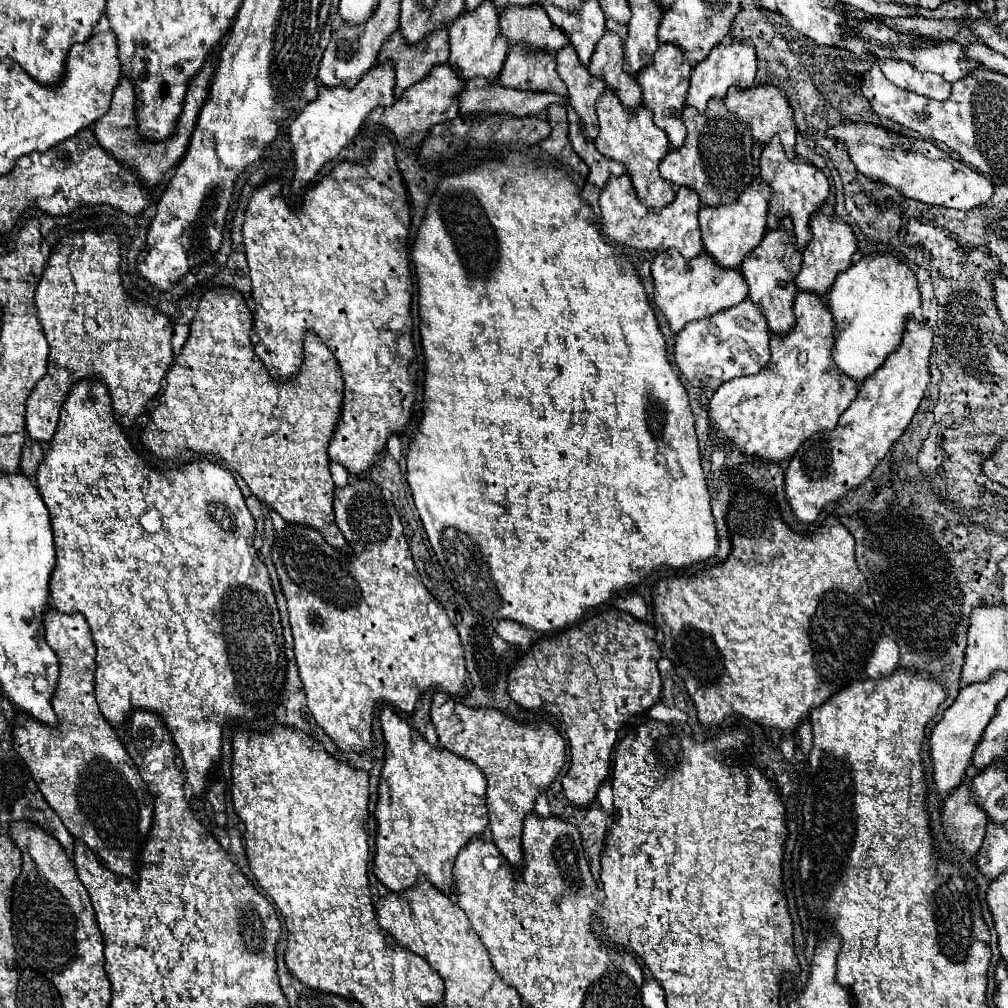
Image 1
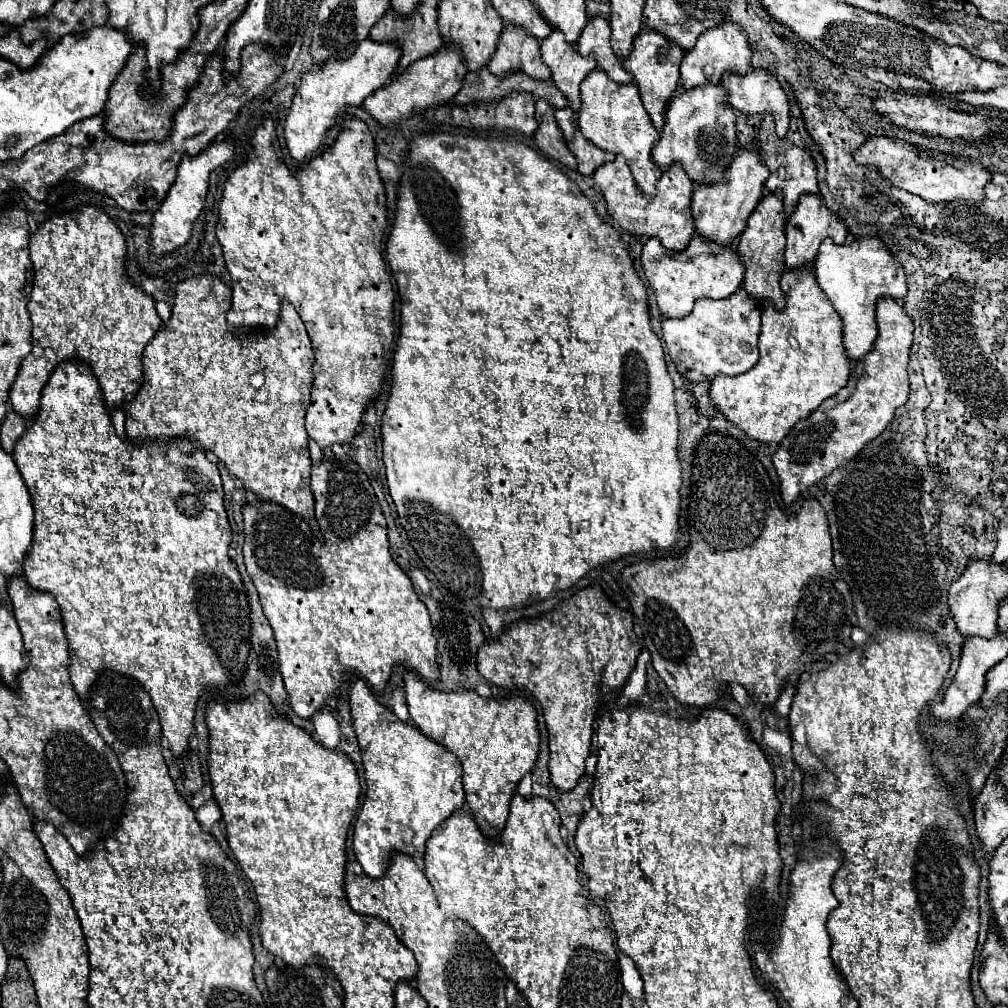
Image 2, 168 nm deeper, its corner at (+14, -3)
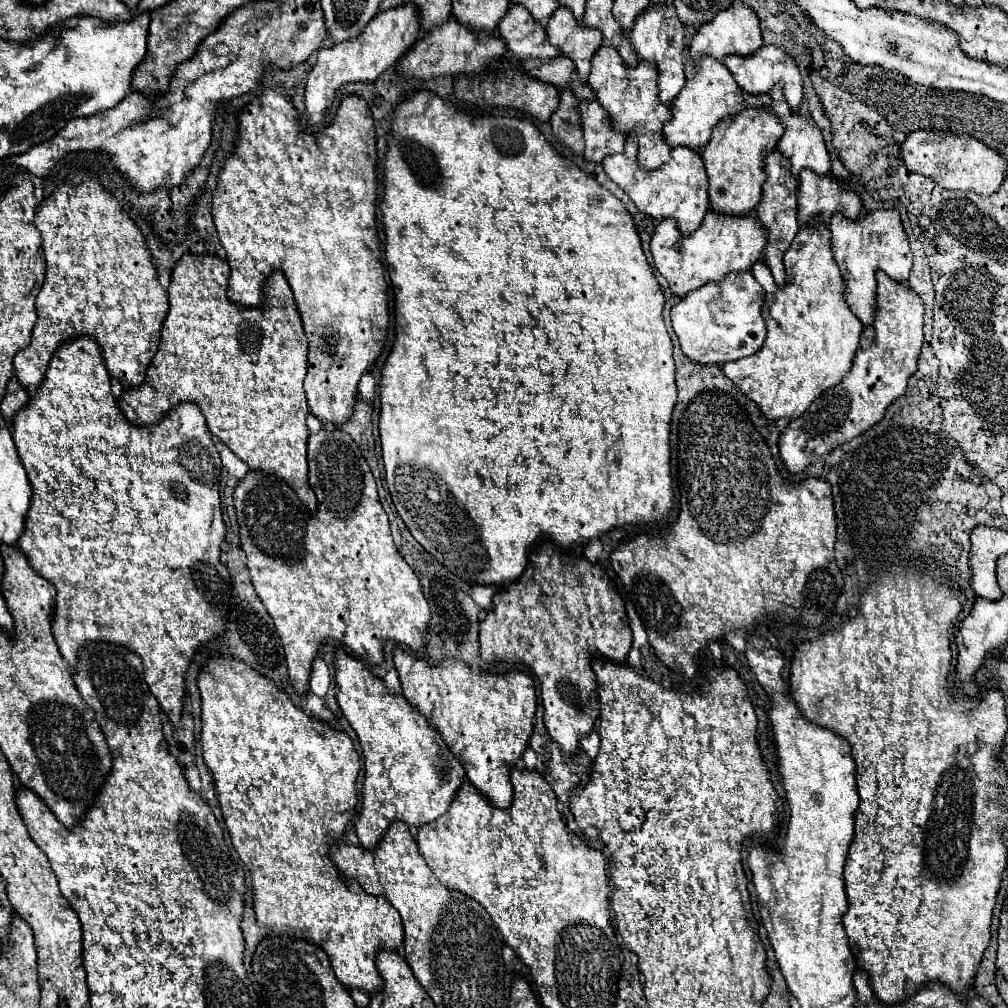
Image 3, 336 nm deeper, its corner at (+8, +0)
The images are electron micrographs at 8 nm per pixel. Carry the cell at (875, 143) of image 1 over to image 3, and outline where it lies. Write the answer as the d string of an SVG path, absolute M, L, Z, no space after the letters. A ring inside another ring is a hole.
M923 129L909 133L901 143L901 161L911 173L931 177L943 189L973 191L979 195L995 193L1001 187L1005 175L1005 159L1001 159L997 151L989 149L985 143L979 143L975 137L951 131Z

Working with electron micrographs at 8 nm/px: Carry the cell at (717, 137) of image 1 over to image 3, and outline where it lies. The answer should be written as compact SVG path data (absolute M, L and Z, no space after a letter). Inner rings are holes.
M685 57L685 75L687 83L671 103L671 121L663 127L663 139L671 149L685 145L693 151L701 151L705 143L711 141L711 131L719 121L743 111L743 89L735 83L727 67L715 59L691 61Z

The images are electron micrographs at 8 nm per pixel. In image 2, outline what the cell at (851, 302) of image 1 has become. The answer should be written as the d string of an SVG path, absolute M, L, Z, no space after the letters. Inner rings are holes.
M825 238L819 246L819 254L813 262L815 276L821 290L837 308L843 324L845 324L845 350L851 362L859 360L869 352L877 338L877 322L875 322L875 302L881 296L891 296L897 302L903 302L907 296L907 282L903 266L891 256L889 248L879 238L861 238L851 244L837 246L831 238Z

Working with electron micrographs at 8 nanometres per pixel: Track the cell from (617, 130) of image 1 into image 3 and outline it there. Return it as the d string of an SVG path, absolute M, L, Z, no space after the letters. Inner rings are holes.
M609 43L601 45L591 59L591 73L587 85L595 91L597 101L607 111L607 117L615 131L629 135L637 131L637 161L643 171L653 171L669 163L671 149L663 143L663 125L669 121L671 111L657 99L657 67L653 63L641 61L637 67L629 69L621 63L623 59Z

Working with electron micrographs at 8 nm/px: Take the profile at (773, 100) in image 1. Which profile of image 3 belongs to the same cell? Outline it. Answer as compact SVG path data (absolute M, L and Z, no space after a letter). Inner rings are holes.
M763 45L759 51L755 51L751 57L737 57L737 55L729 55L725 61L725 67L733 73L735 81L739 83L739 87L743 91L747 91L749 95L761 95L771 91L777 83L783 83L783 93L787 97L787 103L791 107L791 111L797 111L801 99L803 99L803 81L797 69L797 63L779 47L773 45Z

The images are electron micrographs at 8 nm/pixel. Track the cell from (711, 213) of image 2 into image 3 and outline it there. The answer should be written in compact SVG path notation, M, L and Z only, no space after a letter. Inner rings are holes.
M745 109L735 117L723 119L715 131L711 143L703 149L701 157L709 181L711 211L717 215L745 217L753 213L761 201L761 189L767 179L765 157L777 147L783 135L783 125L769 113L769 109Z

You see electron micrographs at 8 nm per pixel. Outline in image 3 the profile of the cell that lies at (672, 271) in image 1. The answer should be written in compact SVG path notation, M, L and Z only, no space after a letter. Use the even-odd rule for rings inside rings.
M707 211L701 227L689 237L679 233L673 219L663 219L651 239L655 267L679 299L709 281L723 281L727 273L751 271L751 267L759 261L759 251L763 251L763 231L759 231L753 215L747 215L747 219L727 219L727 223L719 223L719 219Z

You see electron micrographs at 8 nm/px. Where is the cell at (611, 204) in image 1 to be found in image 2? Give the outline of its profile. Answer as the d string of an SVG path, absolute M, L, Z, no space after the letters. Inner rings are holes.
M617 156L613 162L599 166L593 174L595 182L599 184L605 202L609 206L611 216L621 224L623 230L637 236L657 236L661 244L671 250L679 252L685 250L689 240L693 238L693 214L691 214L691 196L693 196L693 182L685 174L683 166L669 166L657 182L657 190L653 196L647 196L635 184L625 158Z

